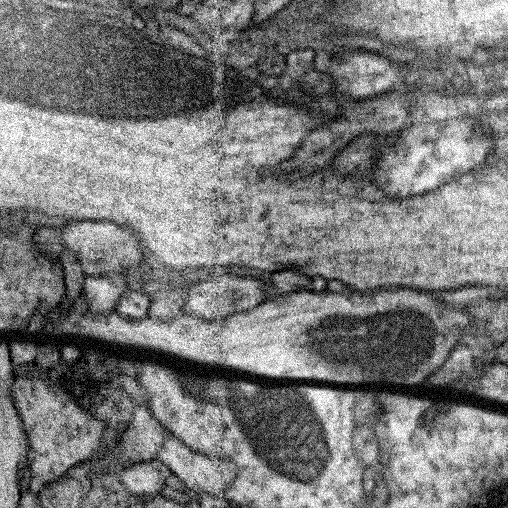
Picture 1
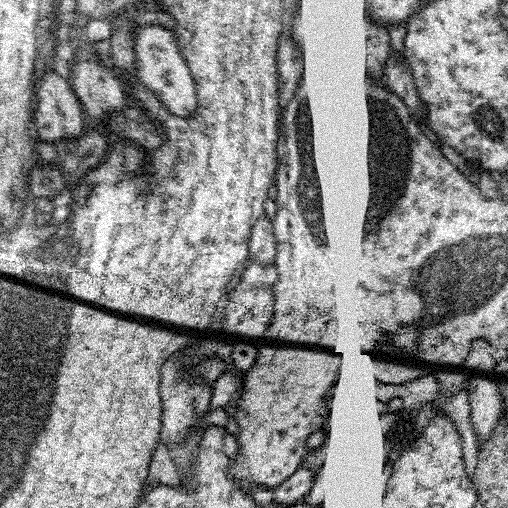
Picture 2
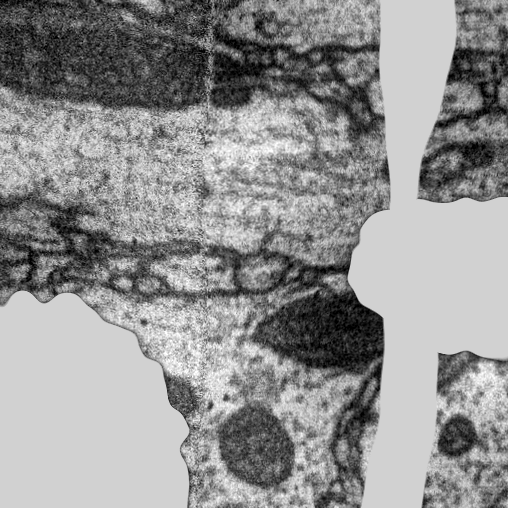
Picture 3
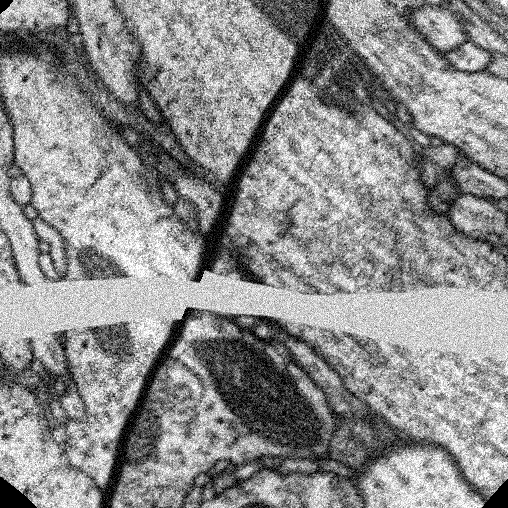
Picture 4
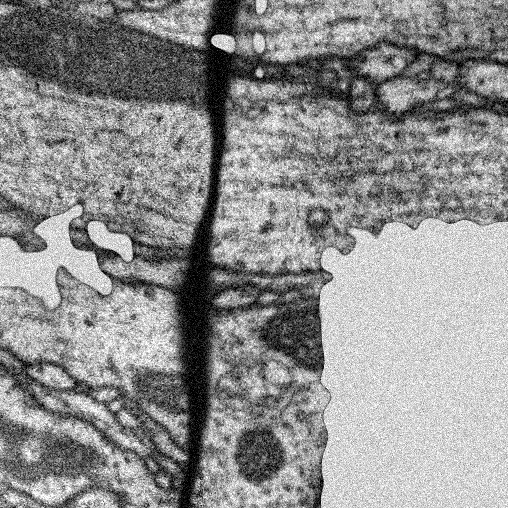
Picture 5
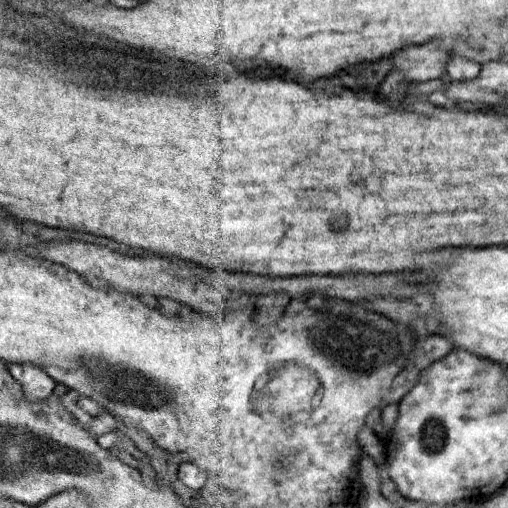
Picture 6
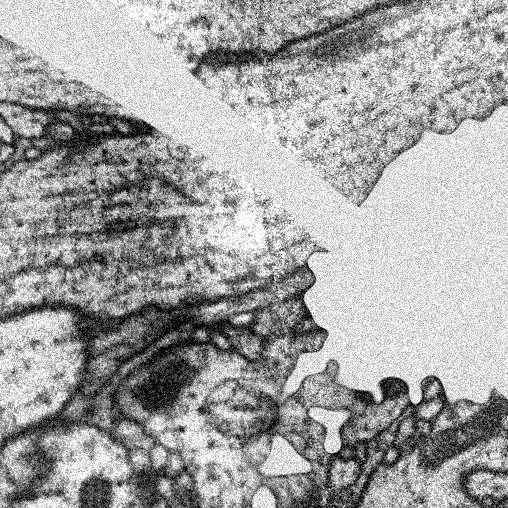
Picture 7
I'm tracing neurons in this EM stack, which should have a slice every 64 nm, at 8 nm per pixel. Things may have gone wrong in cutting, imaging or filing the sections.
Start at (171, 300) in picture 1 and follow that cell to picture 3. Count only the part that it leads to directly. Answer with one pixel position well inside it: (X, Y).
(146, 284)

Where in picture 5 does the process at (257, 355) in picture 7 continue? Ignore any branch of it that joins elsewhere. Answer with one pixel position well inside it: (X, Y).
(237, 298)

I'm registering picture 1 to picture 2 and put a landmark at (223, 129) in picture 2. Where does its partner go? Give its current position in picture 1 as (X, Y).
(382, 224)

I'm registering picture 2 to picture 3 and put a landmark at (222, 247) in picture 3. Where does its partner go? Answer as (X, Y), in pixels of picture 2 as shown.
(230, 283)

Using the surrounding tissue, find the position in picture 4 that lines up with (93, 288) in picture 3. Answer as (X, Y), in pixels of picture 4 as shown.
(140, 173)

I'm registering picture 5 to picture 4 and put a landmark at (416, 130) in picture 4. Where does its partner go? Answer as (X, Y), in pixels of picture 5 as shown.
(281, 63)

